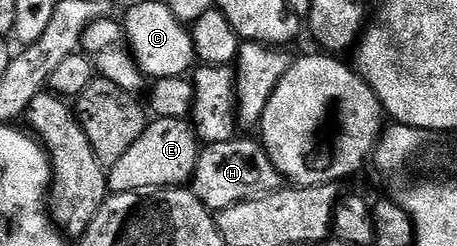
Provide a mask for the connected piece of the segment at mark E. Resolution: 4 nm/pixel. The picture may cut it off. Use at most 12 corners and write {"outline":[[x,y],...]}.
{"outline":[[155,118],[110,165],[112,193],[190,185],[201,141]]}

